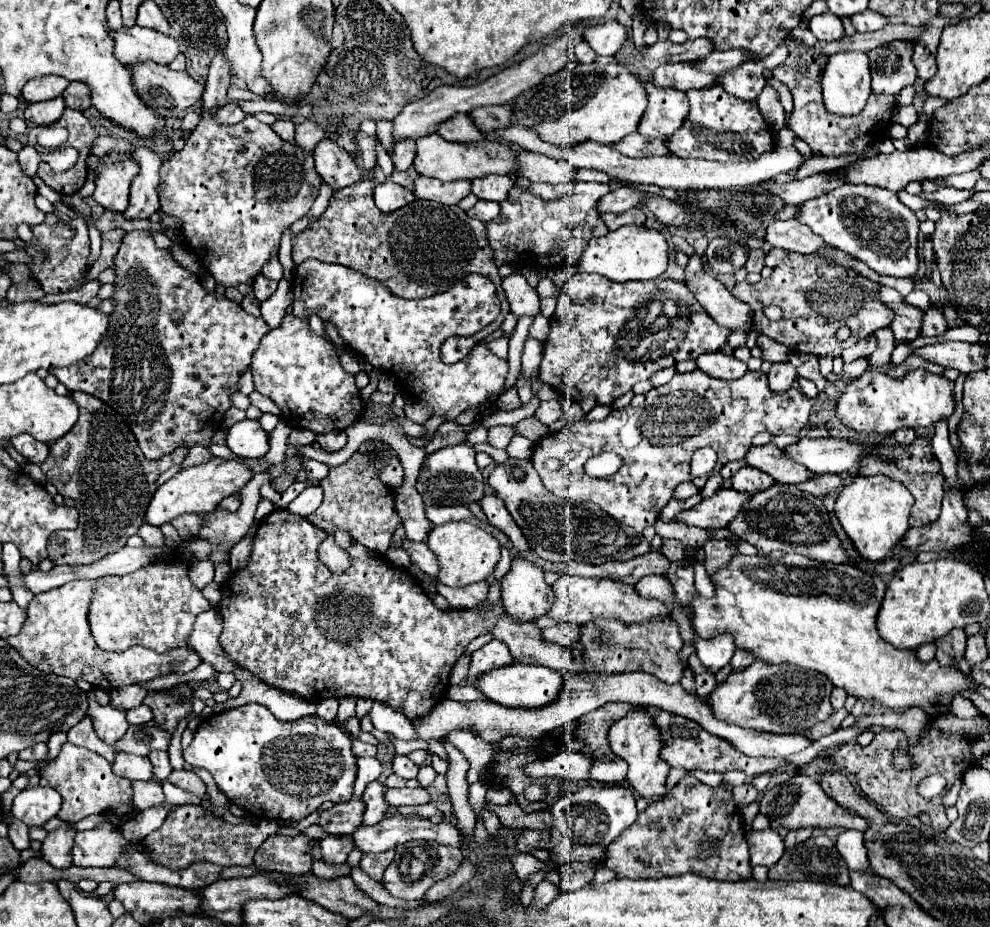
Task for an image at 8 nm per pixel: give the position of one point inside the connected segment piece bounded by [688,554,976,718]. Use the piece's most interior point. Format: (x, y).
(792, 610)

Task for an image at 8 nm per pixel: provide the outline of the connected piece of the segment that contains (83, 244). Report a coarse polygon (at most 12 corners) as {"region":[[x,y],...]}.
{"region":[[53,213],[32,228],[30,272],[46,294],[84,284],[86,222]]}

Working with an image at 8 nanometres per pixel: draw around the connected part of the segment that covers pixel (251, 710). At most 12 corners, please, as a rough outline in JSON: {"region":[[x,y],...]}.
{"region":[[246,704],[184,750],[252,818],[354,792],[352,740]]}

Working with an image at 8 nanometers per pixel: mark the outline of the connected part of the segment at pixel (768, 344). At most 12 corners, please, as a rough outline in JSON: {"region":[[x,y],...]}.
{"region":[[760,334],[762,360],[780,362],[788,356],[788,348]]}

